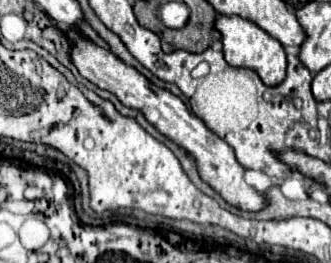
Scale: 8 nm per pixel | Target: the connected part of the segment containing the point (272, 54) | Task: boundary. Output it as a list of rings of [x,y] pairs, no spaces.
[[[219,16],[215,22],[215,28],[221,32],[221,42],[223,42],[223,52],[225,60],[231,66],[237,68],[249,68],[255,70],[265,86],[279,86],[285,80],[285,70],[287,70],[287,56],[279,40],[269,36],[265,30],[261,30],[257,24],[251,20],[243,20],[239,16]]]

